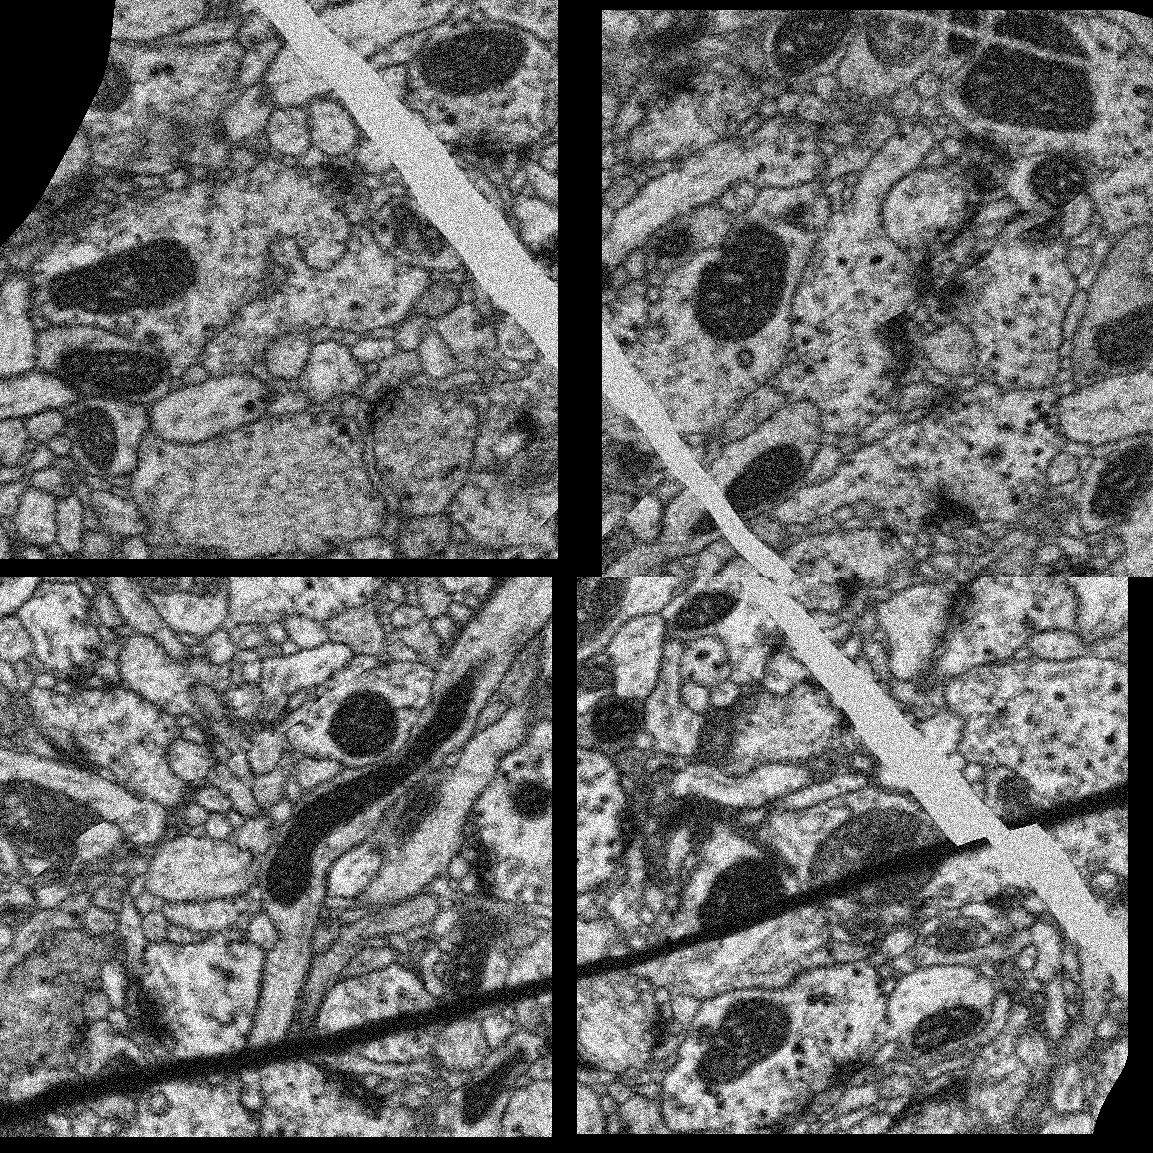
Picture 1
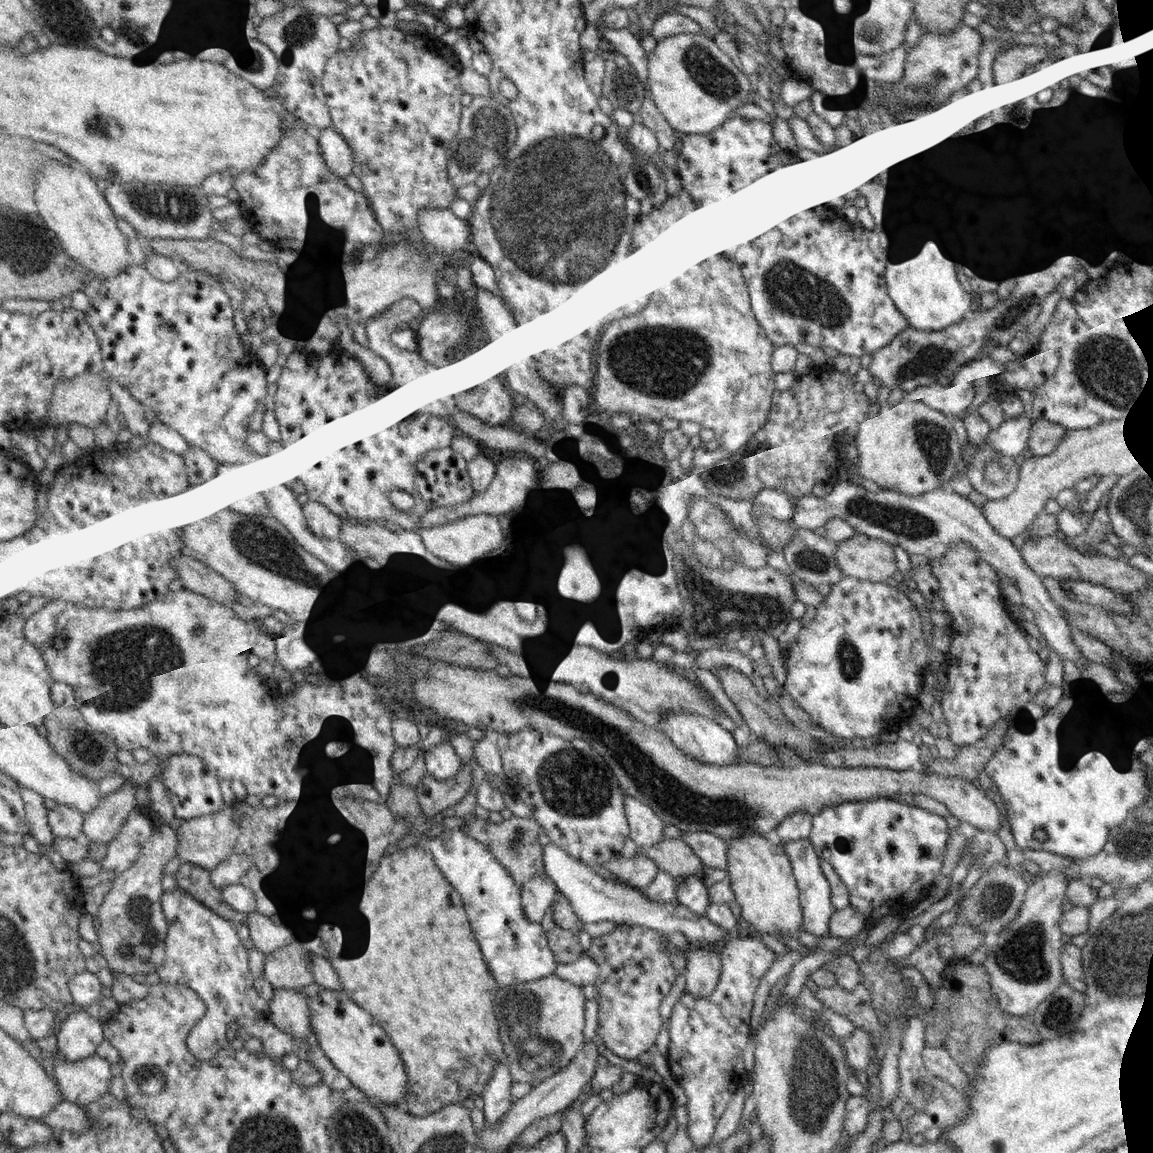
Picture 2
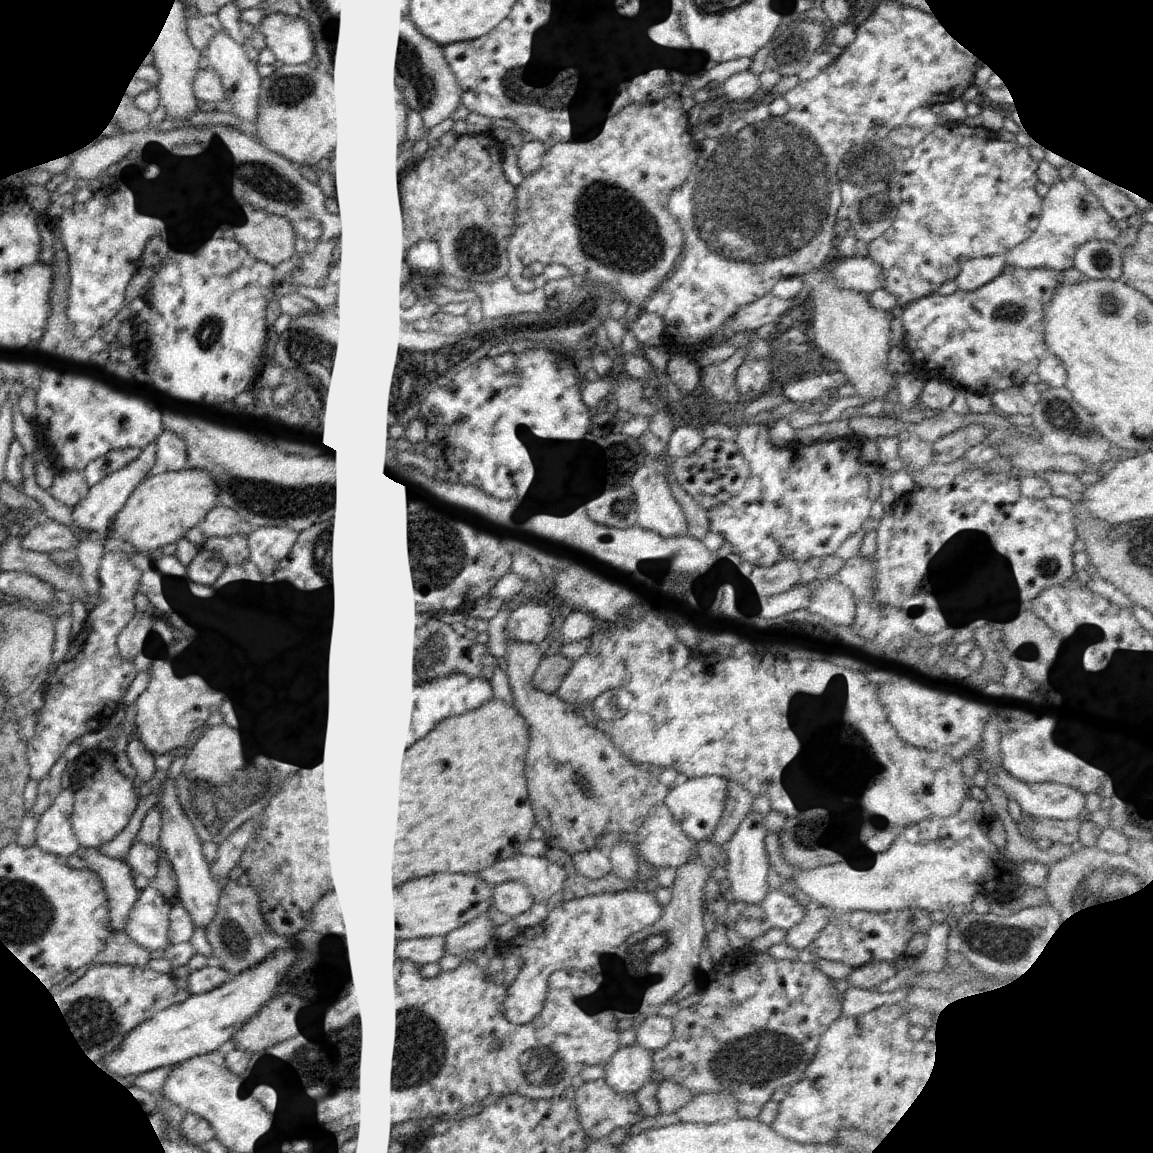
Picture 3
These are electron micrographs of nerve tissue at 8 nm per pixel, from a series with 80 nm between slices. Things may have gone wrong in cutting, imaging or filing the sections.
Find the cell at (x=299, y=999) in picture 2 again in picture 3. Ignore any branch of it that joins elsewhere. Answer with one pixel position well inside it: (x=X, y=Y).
(x=476, y=934)

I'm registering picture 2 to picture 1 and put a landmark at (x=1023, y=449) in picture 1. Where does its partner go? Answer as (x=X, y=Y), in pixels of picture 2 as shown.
(x=155, y=306)

